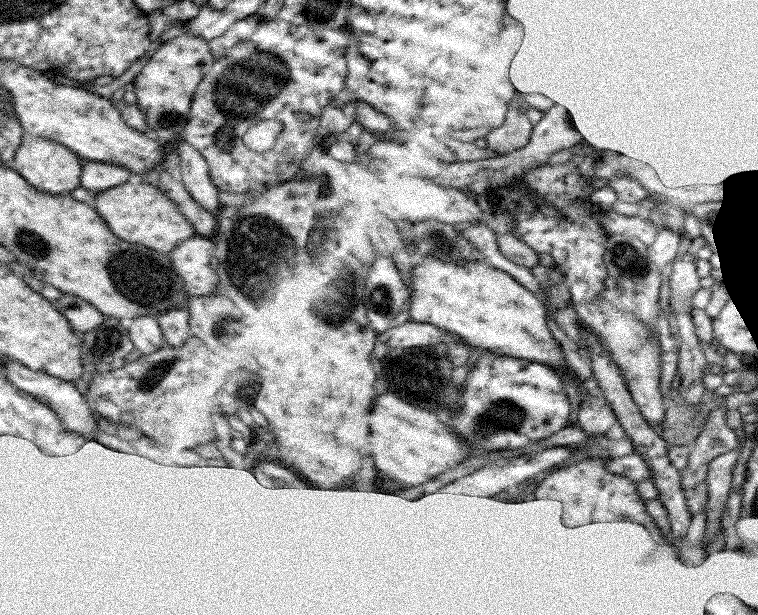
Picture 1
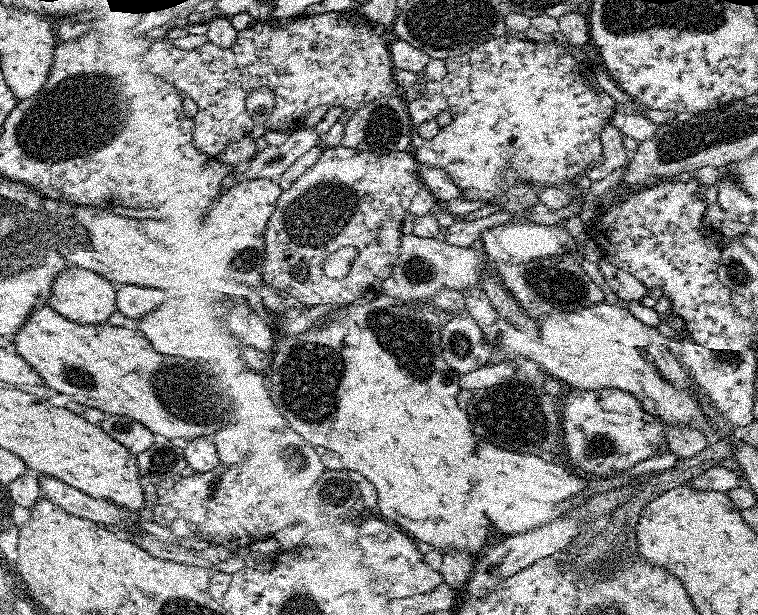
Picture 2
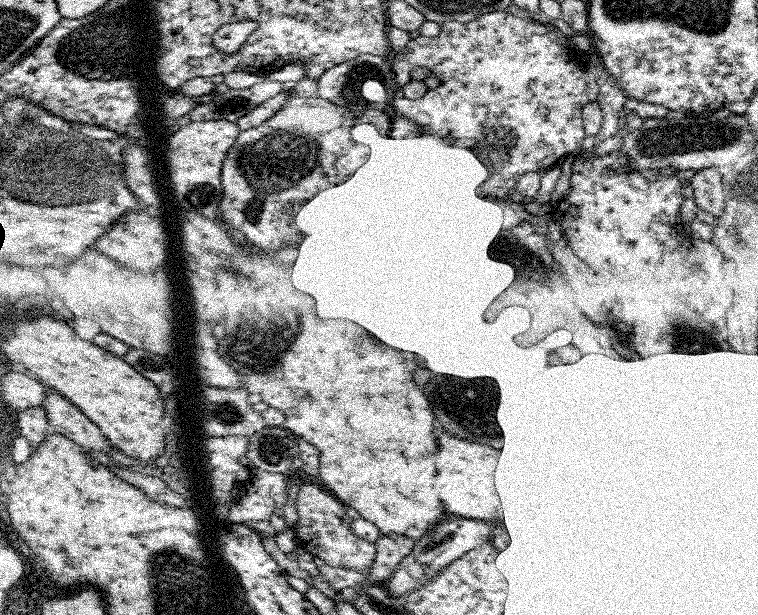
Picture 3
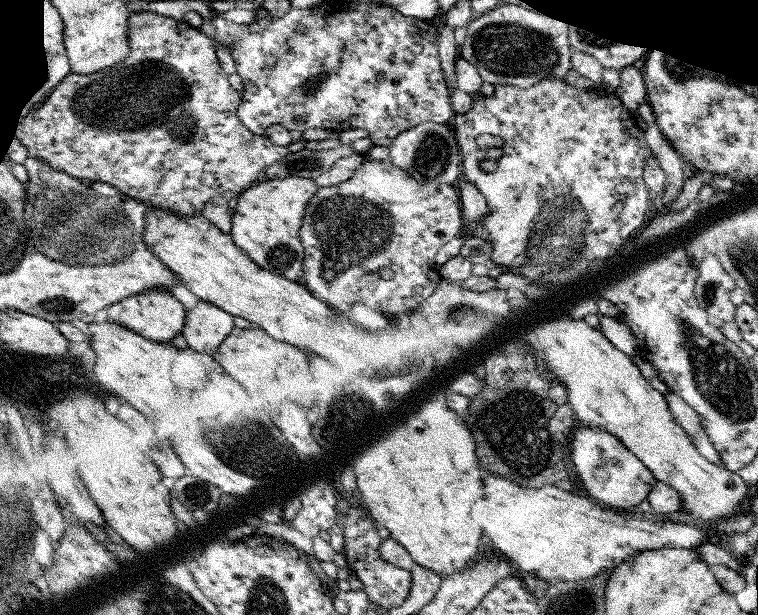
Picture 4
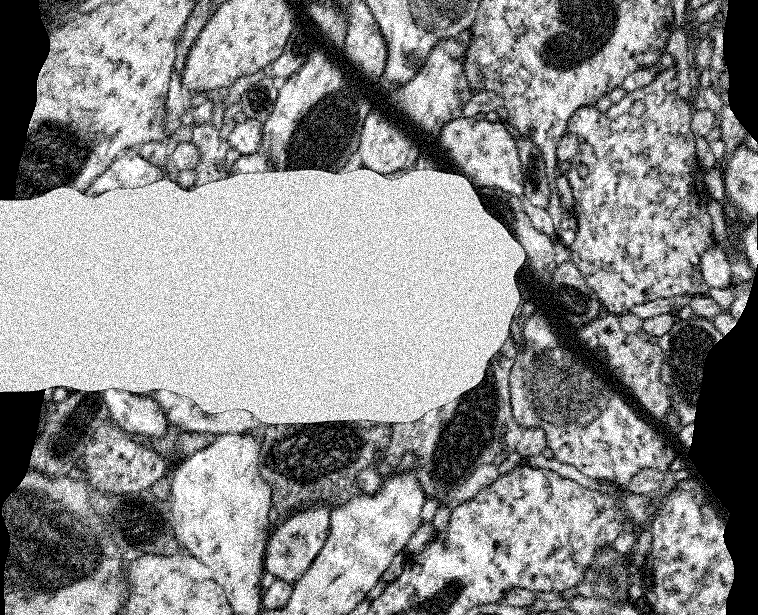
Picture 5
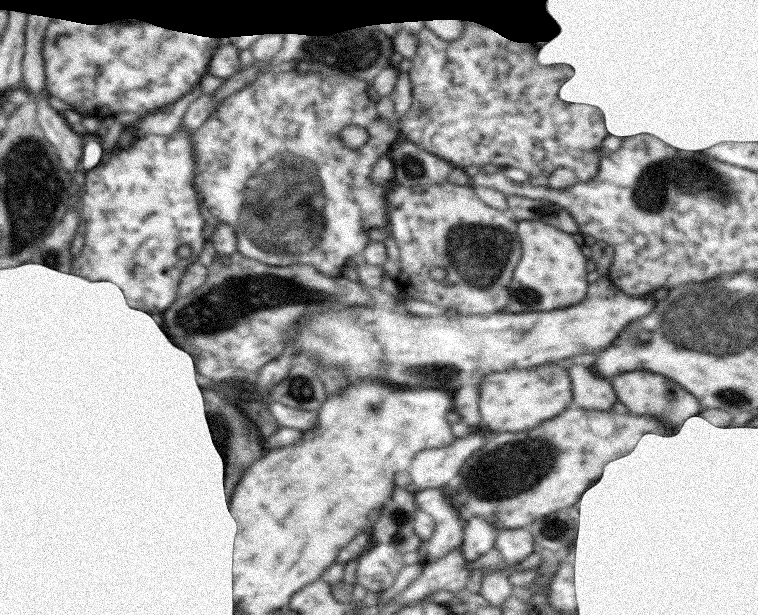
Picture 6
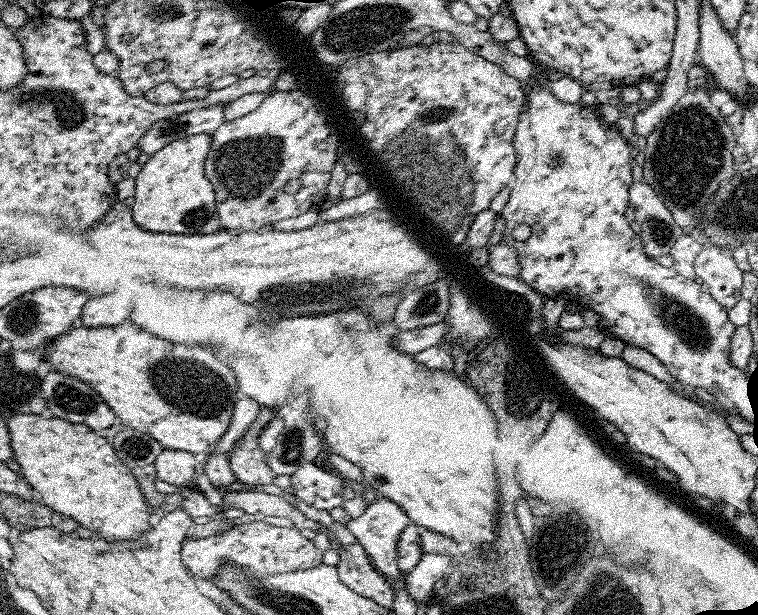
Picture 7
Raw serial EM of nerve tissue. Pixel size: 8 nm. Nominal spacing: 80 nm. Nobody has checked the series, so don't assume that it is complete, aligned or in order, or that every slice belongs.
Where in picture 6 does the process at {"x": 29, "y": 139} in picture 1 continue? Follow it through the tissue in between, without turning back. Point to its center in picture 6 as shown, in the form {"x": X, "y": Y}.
{"x": 643, "y": 393}

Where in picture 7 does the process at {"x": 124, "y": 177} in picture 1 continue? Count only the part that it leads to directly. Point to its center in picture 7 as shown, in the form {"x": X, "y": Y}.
{"x": 113, "y": 310}

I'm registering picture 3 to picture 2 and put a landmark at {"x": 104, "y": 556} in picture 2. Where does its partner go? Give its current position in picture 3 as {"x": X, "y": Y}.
{"x": 97, "y": 492}

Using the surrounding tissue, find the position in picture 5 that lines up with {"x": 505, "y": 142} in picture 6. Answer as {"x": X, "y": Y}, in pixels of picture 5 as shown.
{"x": 599, "y": 208}

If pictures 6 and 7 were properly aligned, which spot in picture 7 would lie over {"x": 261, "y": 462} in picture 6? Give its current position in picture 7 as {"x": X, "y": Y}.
{"x": 463, "y": 379}

